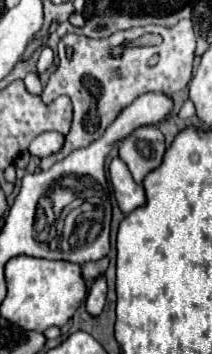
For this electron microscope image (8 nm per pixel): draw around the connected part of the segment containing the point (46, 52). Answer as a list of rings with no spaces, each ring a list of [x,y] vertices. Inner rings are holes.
[[[45,46],[45,48],[41,50],[39,62],[37,62],[37,74],[43,74],[43,72],[47,72],[47,70],[51,68],[51,64],[53,64],[53,50]]]

